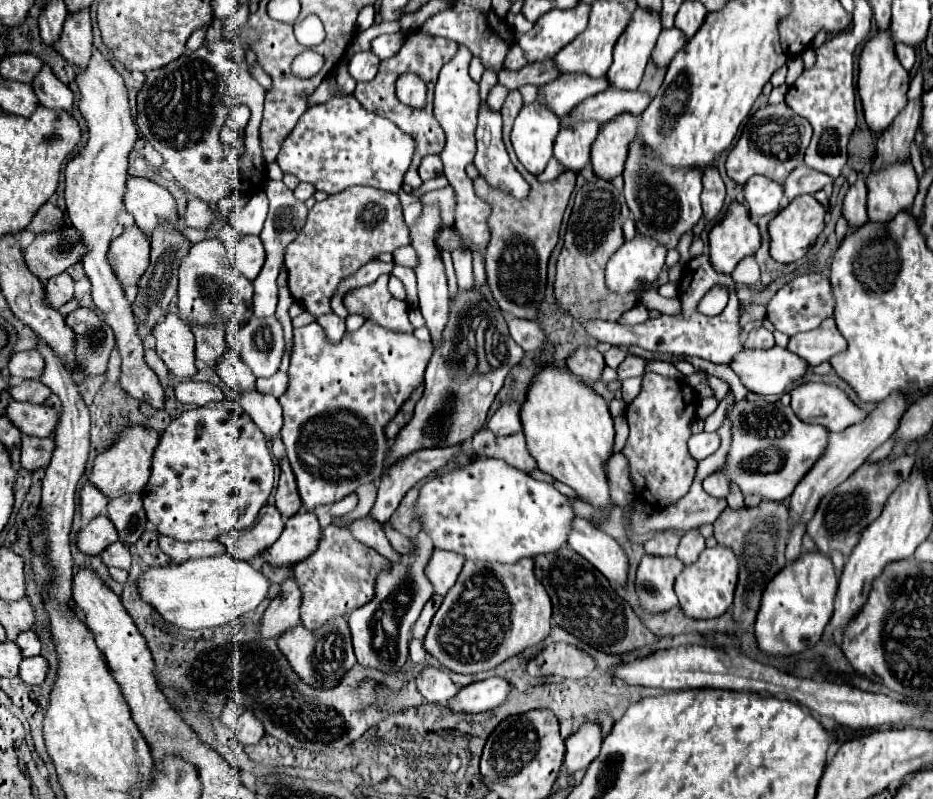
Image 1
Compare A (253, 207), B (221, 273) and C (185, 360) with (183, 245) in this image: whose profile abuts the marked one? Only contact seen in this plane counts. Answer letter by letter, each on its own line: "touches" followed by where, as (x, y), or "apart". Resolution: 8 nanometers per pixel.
A: apart
B: touches (178, 269)
C: touches (160, 321)

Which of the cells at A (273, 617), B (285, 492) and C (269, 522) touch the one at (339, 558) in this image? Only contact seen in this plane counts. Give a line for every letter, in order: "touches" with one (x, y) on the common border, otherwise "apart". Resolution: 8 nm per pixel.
A: touches (300, 594)
B: apart
C: apart

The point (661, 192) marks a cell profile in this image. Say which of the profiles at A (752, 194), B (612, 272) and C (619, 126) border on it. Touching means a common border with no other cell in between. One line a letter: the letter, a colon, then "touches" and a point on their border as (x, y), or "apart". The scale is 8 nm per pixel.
A: apart
B: touches (654, 240)
C: touches (625, 159)

